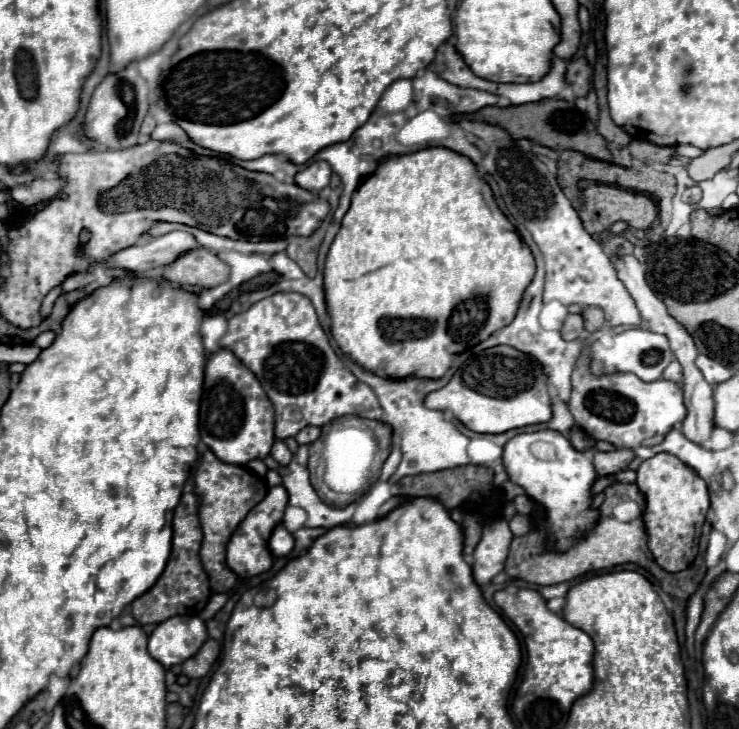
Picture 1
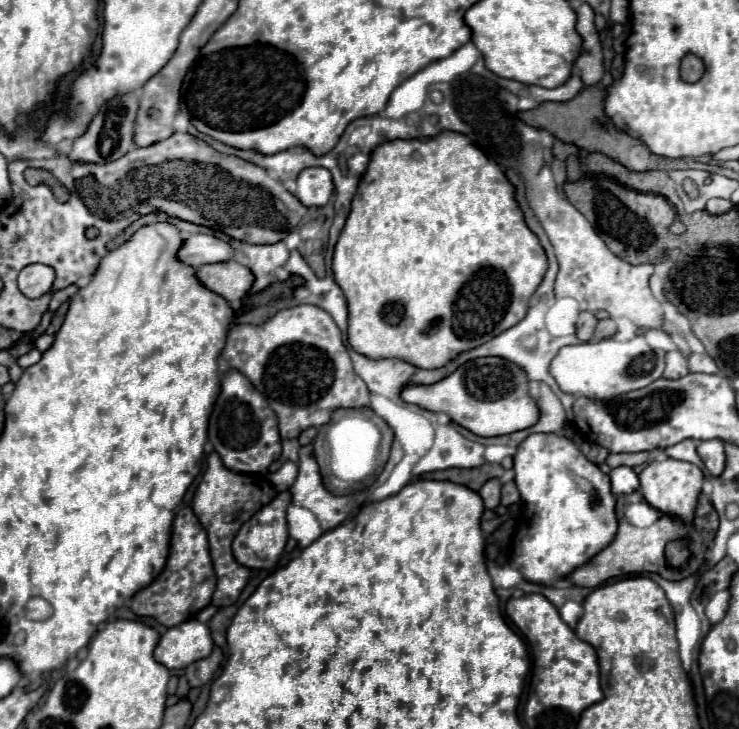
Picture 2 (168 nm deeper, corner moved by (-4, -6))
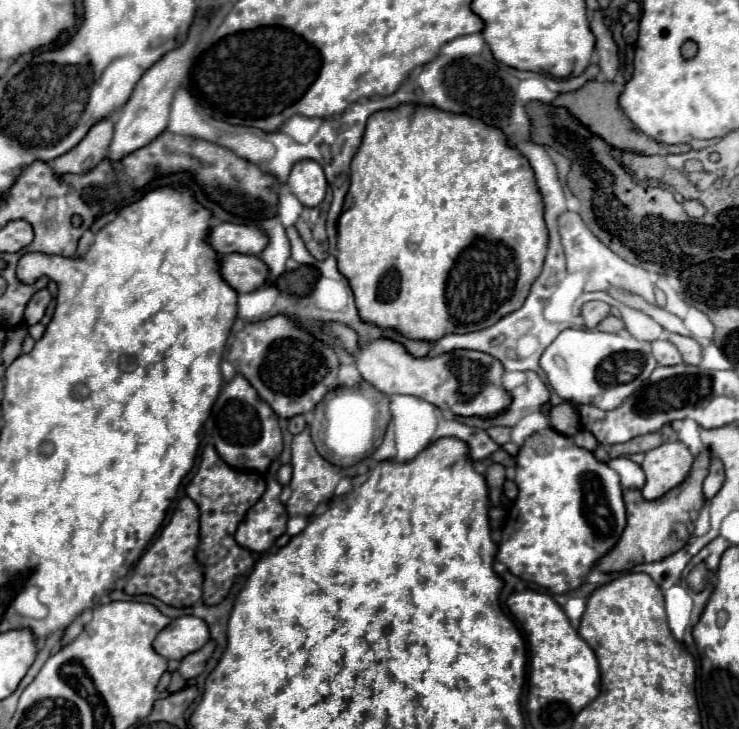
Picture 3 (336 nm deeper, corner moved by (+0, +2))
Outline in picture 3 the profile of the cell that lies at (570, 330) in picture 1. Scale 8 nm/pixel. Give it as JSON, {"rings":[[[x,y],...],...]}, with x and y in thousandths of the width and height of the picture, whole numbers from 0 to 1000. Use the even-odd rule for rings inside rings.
{"rings":[[[793,414],[788,420],[788,436],[793,442],[793,450],[806,450],[809,442],[815,442],[820,433],[825,433],[825,420],[820,414]]]}

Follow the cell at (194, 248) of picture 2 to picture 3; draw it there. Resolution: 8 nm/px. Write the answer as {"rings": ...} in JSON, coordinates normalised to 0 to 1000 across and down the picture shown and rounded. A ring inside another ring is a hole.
{"rings":[[[295,307],[284,313],[281,321],[281,332],[287,335],[287,340],[298,348],[352,348],[360,335],[363,335],[363,324],[357,321],[357,316],[352,310],[333,310],[333,307]]]}

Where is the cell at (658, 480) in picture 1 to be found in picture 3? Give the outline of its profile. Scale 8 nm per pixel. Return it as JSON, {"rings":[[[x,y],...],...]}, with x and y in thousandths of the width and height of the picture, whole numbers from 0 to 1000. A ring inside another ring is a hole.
{"rings":[[[920,604],[899,606],[896,612],[874,620],[869,634],[869,645],[874,650],[869,680],[874,686],[888,686],[907,669],[917,667],[934,647],[936,634],[936,620]]]}

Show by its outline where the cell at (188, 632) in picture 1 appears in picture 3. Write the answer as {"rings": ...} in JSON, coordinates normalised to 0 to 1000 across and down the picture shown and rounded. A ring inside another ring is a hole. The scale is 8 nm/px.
{"rings":[[[265,845],[235,848],[208,878],[208,892],[222,903],[246,905],[284,878],[281,856]]]}

